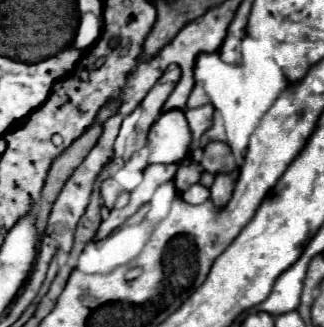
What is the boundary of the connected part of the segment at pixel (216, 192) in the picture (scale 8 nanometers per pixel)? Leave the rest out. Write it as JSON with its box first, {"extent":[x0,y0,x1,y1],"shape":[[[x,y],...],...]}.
{"extent":[211,174,235,208],"shape":[[[217,174],[215,182],[211,186],[211,202],[215,204],[215,208],[223,208],[233,194],[233,186],[235,186],[235,178],[229,174]]]}

